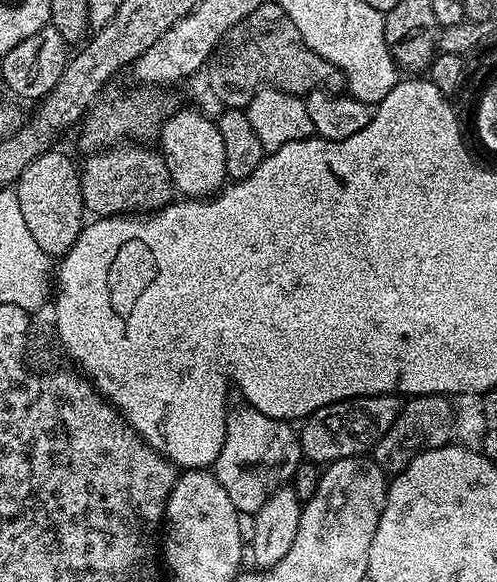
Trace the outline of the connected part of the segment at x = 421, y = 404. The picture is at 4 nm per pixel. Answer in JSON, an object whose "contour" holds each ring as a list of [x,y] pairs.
{"contour":[[[439,393],[413,396],[403,402],[396,422],[390,427],[390,431],[386,431],[386,435],[382,435],[370,456],[379,463],[385,474],[398,474],[425,449],[437,449],[449,444],[454,437],[455,424],[454,405],[447,396]]]}

